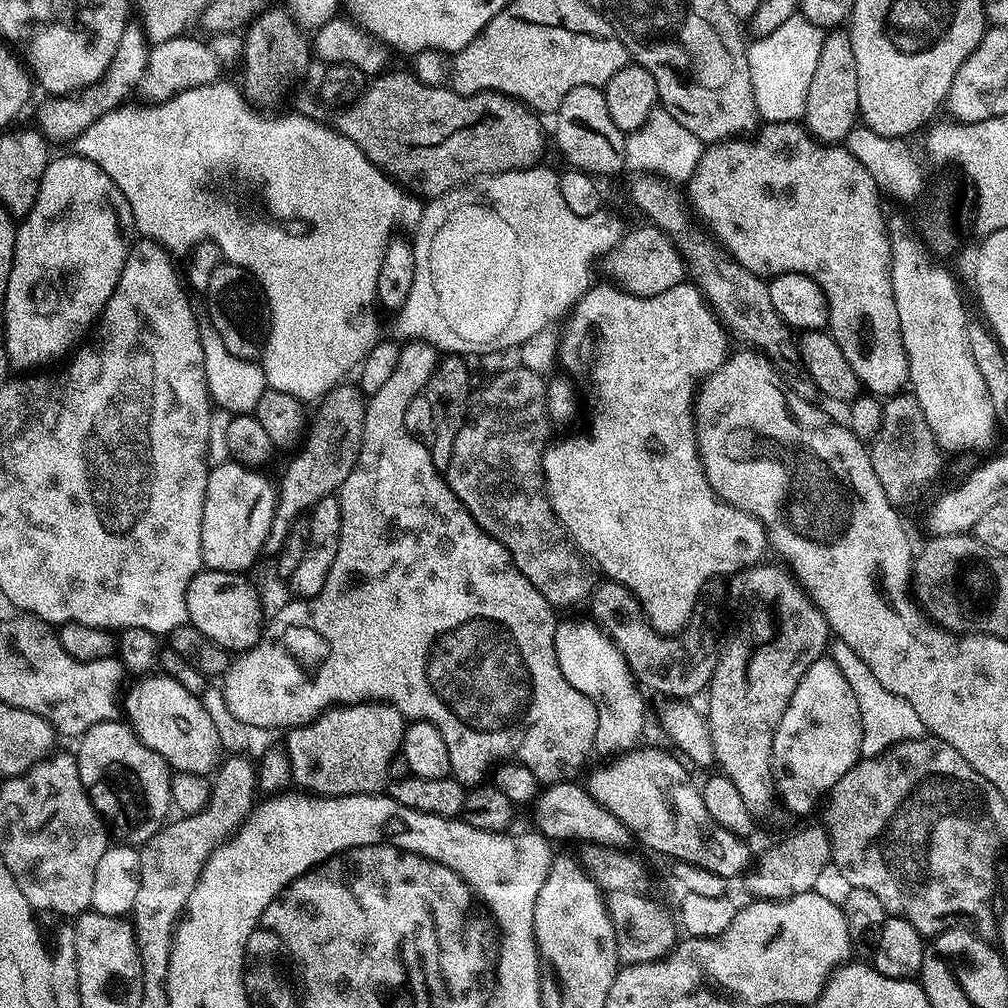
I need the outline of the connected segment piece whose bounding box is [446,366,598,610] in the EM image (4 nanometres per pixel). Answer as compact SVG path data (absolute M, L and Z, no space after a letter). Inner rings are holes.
M521 366L498 373L496 380L490 381L485 388L477 387L470 401L468 419L464 421L462 430L458 430L458 438L454 438L446 479L450 490L454 490L480 529L506 546L514 566L518 566L530 586L534 586L534 590L538 590L546 602L563 610L579 600L587 601L598 583L598 576L564 531L548 500L548 489L544 486L544 450L550 443L548 387L543 375Z

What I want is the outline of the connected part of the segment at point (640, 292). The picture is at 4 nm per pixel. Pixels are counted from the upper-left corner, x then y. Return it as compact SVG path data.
M651 222L641 228L631 229L630 238L621 240L603 257L602 265L619 285L636 296L657 296L674 286L685 283L684 264L686 257L676 247L672 238Z

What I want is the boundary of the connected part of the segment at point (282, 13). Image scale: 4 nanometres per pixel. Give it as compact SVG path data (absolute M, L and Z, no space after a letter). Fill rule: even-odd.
M279 6L267 8L248 25L243 33L244 84L242 83L242 91L245 98L256 106L278 103L284 87L291 80L298 79L307 70L308 63L313 63L314 60L314 48L309 37L308 40L304 37L305 29L301 21L287 7L285 8L279 8Z

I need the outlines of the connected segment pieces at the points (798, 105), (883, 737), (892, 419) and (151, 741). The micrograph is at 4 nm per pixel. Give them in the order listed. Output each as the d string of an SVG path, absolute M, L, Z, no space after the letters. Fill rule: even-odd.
M797 14L788 21L782 22L778 30L770 30L770 34L753 39L753 44L751 41L747 45L750 82L754 86L754 102L761 121L786 124L799 121L803 117L807 91L810 88L810 82L814 79L814 70L819 64L825 35L825 29L810 22L802 14Z
M833 639L826 649L827 655L842 670L846 682L850 682L850 690L854 690L854 698L858 698L858 714L860 715L860 725L862 726L862 738L860 739L860 755L864 758L877 758L884 755L889 749L896 747L897 744L907 744L911 740L919 740L925 735L926 729L922 718L914 714L914 706L898 694L890 694L878 678L870 672L870 666L862 662L846 642Z
M897 394L883 401L882 426L876 439L871 441L870 451L874 474L878 474L878 482L882 482L882 490L886 490L886 498L892 504L903 505L903 500L920 492L940 472L944 460L942 449L930 430L930 422L926 422L926 414L922 414L922 406L918 406L915 396Z
M144 674L137 680L140 681L122 696L123 715L128 725L135 730L136 737L146 746L150 746L150 750L157 752L168 763L169 768L175 771L190 774L211 773L221 759L222 749L218 730L214 730L214 722L210 722L210 714L206 714L206 706L202 706L199 695L186 690L182 682L174 682L174 678L163 674Z

